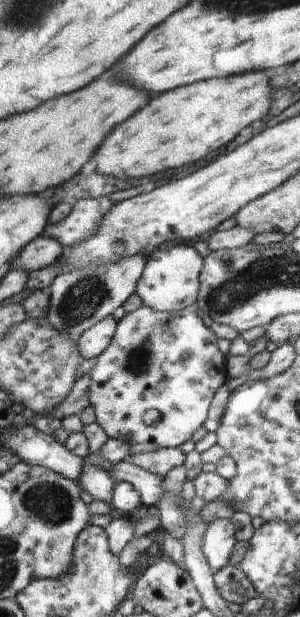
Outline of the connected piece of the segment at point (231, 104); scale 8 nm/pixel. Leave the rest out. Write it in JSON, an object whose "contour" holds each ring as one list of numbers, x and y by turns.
{"contour":[[256,71,226,79,208,79,161,93,106,137,96,153,98,171,127,180,196,163,210,151,228,145,243,127,266,117,272,94,268,79]]}

